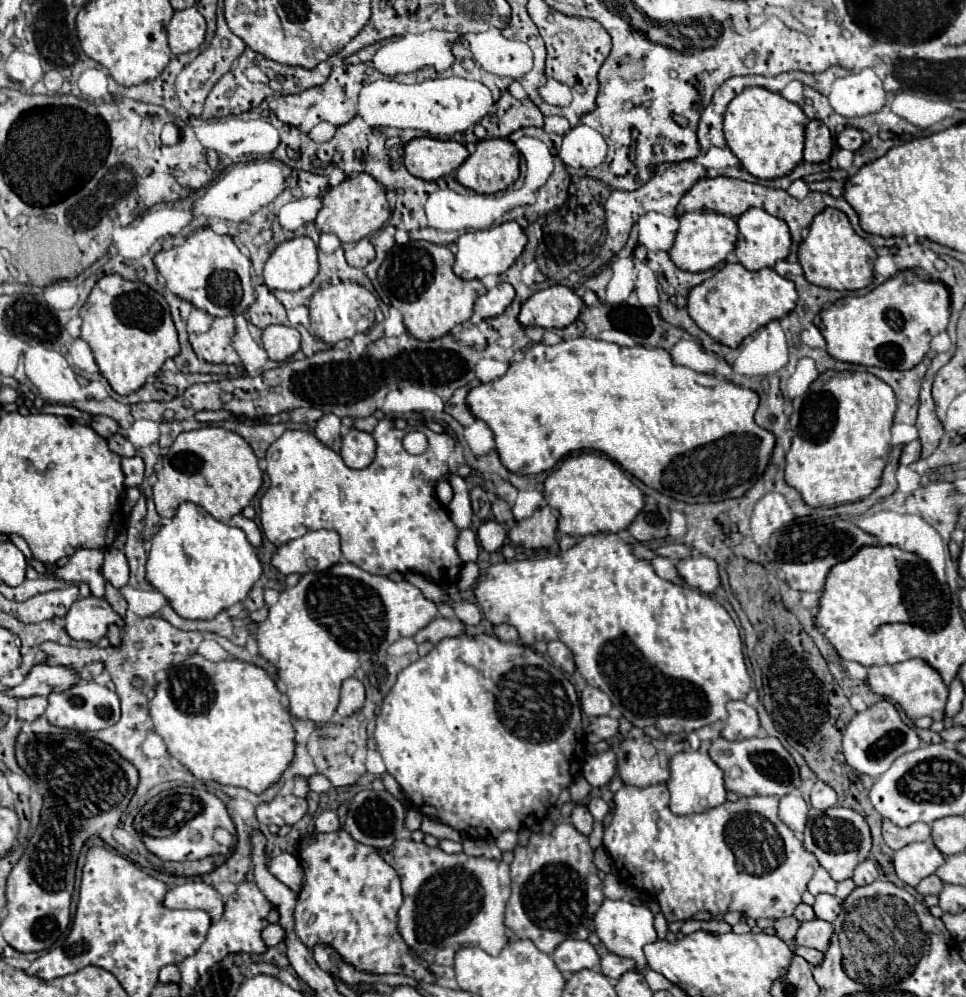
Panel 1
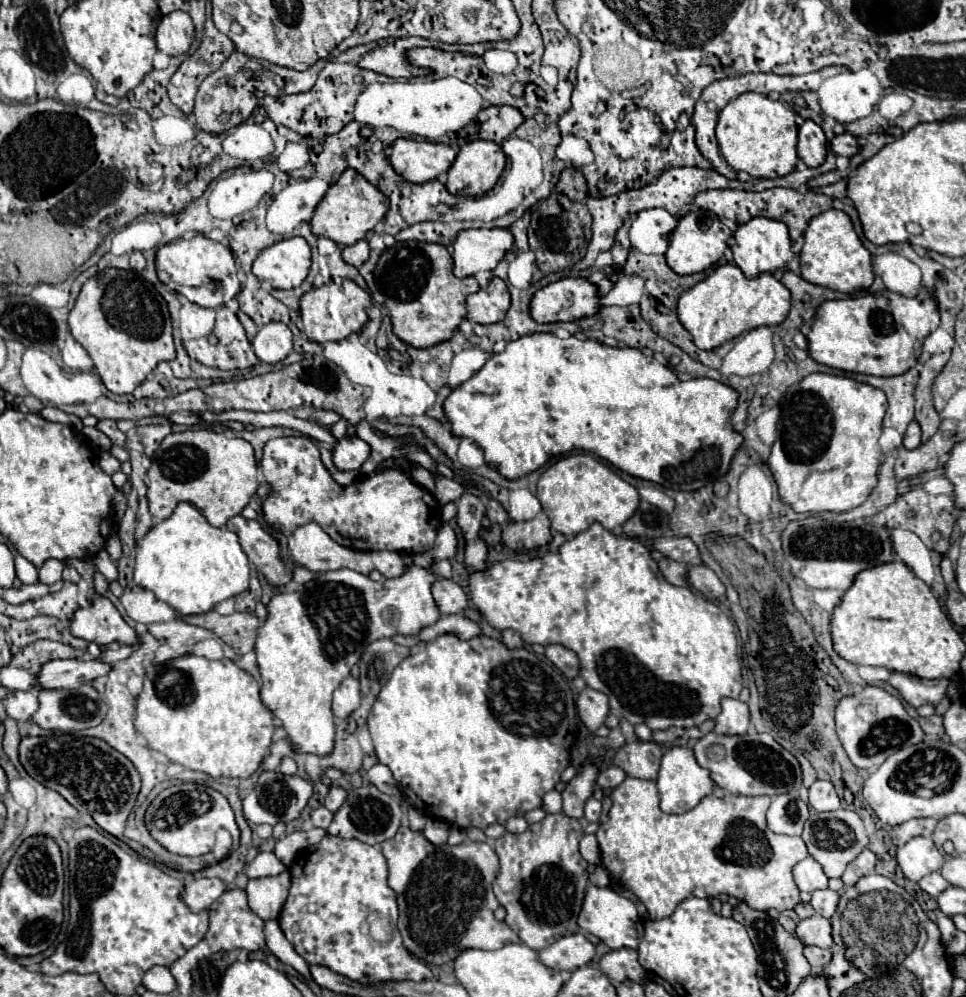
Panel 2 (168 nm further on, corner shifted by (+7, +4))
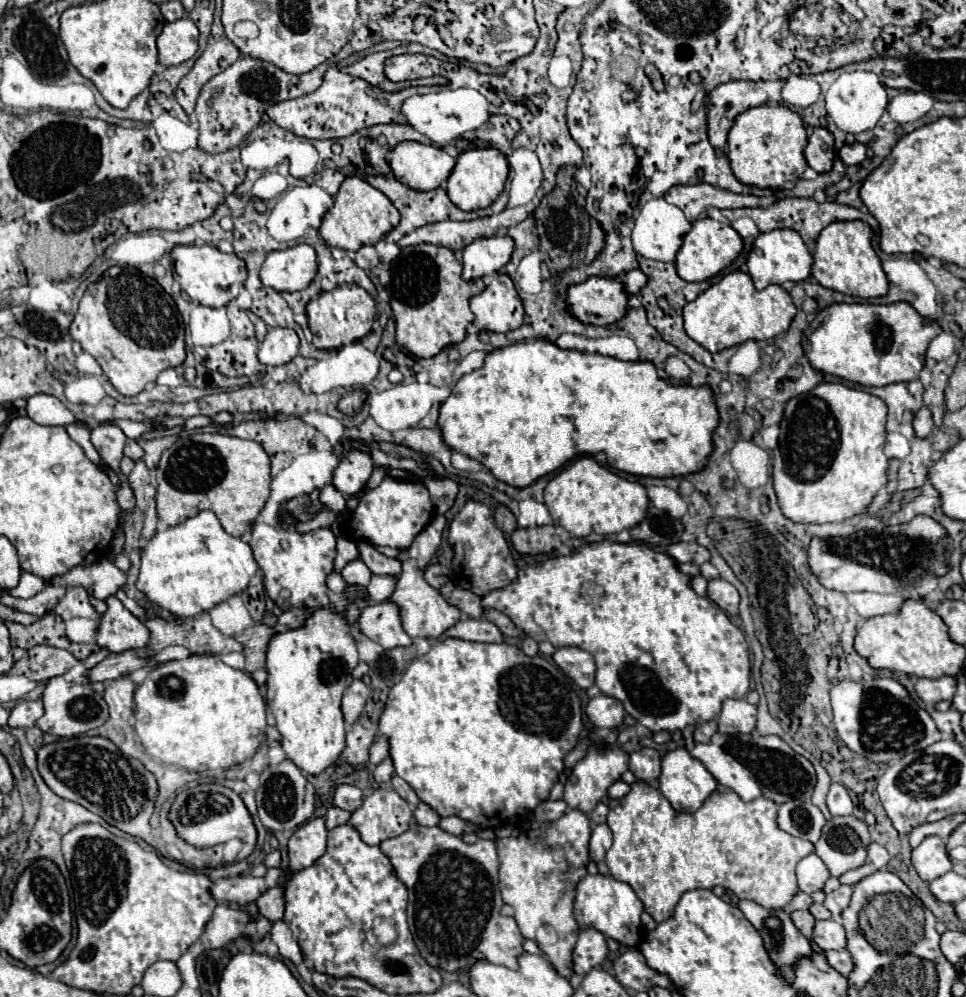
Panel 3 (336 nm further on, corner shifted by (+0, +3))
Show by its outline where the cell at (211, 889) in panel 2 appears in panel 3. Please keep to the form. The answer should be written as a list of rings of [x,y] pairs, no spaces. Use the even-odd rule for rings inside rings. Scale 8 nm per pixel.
[[[269,868],[269,872],[263,878],[253,876],[235,876],[235,878],[221,878],[213,882],[211,896],[217,902],[237,902],[241,906],[253,902],[259,898],[261,892],[267,888],[273,888],[281,882],[283,870],[281,868]]]

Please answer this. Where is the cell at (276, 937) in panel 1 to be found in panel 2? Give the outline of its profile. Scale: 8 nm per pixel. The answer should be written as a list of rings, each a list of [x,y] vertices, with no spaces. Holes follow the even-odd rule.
[[[276,919],[272,921],[266,921],[266,927],[264,927],[264,933],[266,933],[266,947],[286,965],[294,967],[300,975],[304,975],[306,979],[312,979],[308,975],[308,963],[304,963],[304,959],[294,951],[292,943],[284,937],[280,925]]]

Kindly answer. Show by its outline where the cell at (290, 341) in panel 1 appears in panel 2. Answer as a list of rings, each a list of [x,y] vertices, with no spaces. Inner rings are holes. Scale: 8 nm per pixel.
[[[268,323],[258,331],[252,347],[260,361],[280,363],[292,351],[292,331],[284,323]]]

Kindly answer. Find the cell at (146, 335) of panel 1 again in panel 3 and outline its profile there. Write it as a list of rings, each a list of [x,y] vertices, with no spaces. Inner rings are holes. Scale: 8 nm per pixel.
[[[123,268],[115,276],[107,272],[99,282],[89,284],[69,334],[99,362],[123,396],[137,396],[149,382],[155,382],[161,370],[185,360],[185,328],[173,298],[137,268]]]

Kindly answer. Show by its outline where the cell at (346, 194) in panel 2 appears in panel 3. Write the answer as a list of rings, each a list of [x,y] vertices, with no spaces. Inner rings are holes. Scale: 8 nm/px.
[[[349,176],[335,194],[333,208],[323,216],[319,234],[327,242],[327,246],[355,252],[365,244],[377,244],[397,224],[399,224],[399,212],[391,204],[391,200],[383,192],[367,184],[363,178]]]

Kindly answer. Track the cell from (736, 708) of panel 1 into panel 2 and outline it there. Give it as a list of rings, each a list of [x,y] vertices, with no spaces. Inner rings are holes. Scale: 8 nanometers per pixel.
[[[722,699],[722,711],[716,717],[714,731],[720,735],[742,735],[750,725],[748,705],[740,699]]]

